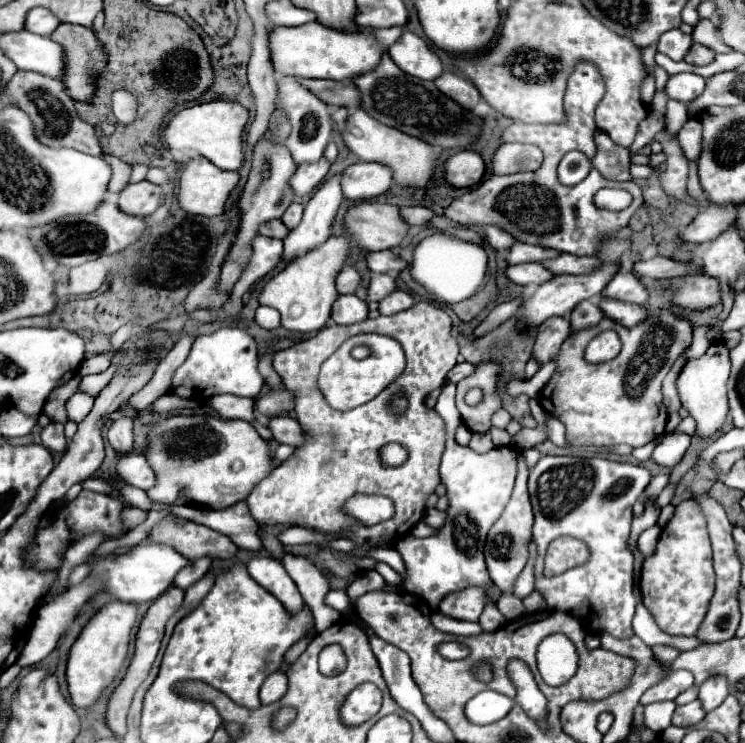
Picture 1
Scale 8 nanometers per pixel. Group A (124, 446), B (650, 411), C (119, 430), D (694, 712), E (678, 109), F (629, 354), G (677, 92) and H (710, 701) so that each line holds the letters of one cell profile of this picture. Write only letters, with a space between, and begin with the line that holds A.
A C
B F
D
E
G
H

